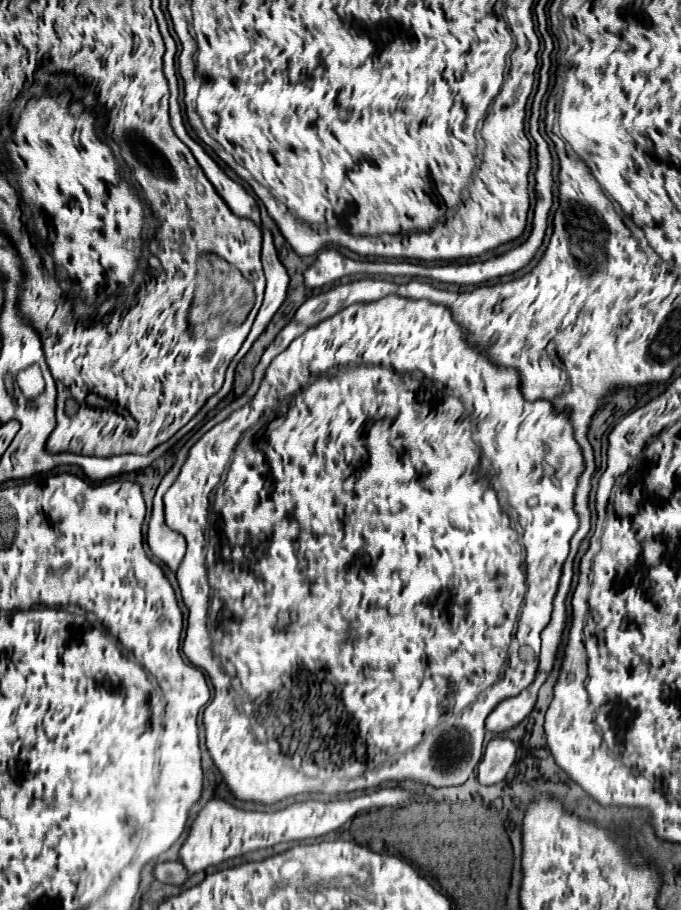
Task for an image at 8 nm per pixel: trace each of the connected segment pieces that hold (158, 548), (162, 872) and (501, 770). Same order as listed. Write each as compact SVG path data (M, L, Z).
M194 436L178 454L172 470L162 478L158 490L156 490L156 496L154 496L154 506L152 506L152 516L150 516L150 524L148 524L148 534L146 534L146 540L148 540L148 546L152 550L152 554L156 558L160 558L170 570L178 570L184 554L186 554L186 540L182 534L176 534L172 532L166 522L164 522L164 504L162 504L162 496L166 494L166 490L172 486L176 474L180 472L186 456L188 456L188 450L190 446L198 440L198 436Z
M162 862L154 868L154 876L156 880L164 882L164 884L174 884L174 886L182 886L188 878L186 868L180 862Z
M502 736L494 738L492 742L488 742L482 762L478 766L478 782L482 786L492 786L502 782L514 760L516 760L514 742Z

